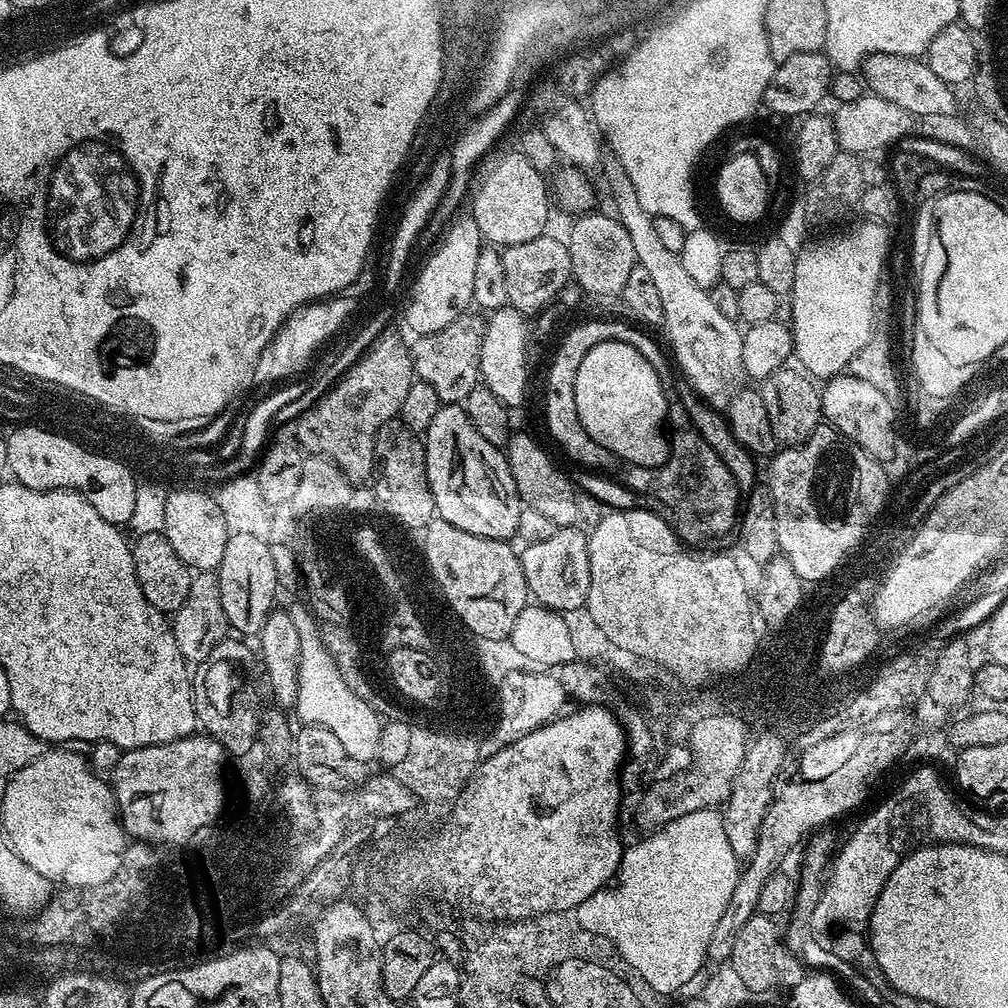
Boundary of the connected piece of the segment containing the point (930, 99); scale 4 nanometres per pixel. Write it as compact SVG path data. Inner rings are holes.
M874 52L864 59L862 79L871 95L896 103L914 118L926 114L957 115L953 85L942 82L942 78L938 78L938 74L934 74L934 70L930 70L930 66L923 59Z

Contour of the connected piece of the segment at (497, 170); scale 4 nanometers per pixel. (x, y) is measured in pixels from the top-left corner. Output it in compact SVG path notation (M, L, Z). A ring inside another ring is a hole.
M496 150L480 160L470 192L470 215L478 222L481 237L489 245L509 248L545 235L550 219L550 188L544 185L544 180L542 173L530 166L519 150Z

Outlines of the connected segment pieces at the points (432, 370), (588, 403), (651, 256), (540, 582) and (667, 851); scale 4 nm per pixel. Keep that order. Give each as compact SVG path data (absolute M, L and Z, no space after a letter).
M465 314L459 316L450 326L442 326L442 330L434 330L425 336L417 335L416 341L411 341L412 370L415 379L422 382L430 382L434 386L434 392L438 394L441 405L460 404L478 386L480 380L480 359L482 358L482 338L484 337L485 317Z
M604 341L590 350L578 366L574 382L577 414L594 438L613 456L640 468L656 470L668 458L670 440L664 436L669 415L666 387L650 364L626 342Z
M615 158L605 159L603 170L608 175L609 186L612 187L612 204L616 207L614 216L630 234L636 263L646 266L646 271L656 283L658 295L662 298L662 328L663 331L668 331L672 352L676 355L681 370L688 375L687 383L705 398L713 398L719 392L727 393L735 389L744 376L742 332L737 321L726 318L726 314L722 314L722 310L714 306L711 291L694 282L686 274L679 255L666 250L666 245L658 239L652 225L652 215L638 199L638 190L634 190L634 182L630 182L630 174L626 174L622 162Z
M560 526L552 537L529 544L523 550L524 577L532 592L547 596L548 602L557 604L557 607L576 608L586 587L590 586L588 532L580 529L580 526Z
M715 807L698 809L694 810L693 813L683 814L682 817L665 824L664 827L652 833L654 833L653 836L646 837L633 848L632 845L625 847L624 857L620 860L620 869L616 871L612 888L608 892L598 893L594 899L589 900L584 908L580 908L580 917L582 917L582 922L587 922L590 930L609 932L612 935L612 940L617 940L620 943L622 956L628 956L629 969L633 964L636 964L632 971L643 974L648 980L652 980L656 989L676 989L676 984L681 984L681 981L689 981L701 975L700 967L704 964L704 955L708 952L708 943L714 940L716 936L715 927L730 902L731 894L734 893L735 884L741 876L742 864L741 861L737 860L734 850L730 848L730 838L726 834L723 815Z

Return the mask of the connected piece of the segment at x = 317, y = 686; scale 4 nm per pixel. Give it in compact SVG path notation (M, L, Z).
M333 653L327 656L304 656L304 668L297 666L297 700L294 712L301 716L305 725L309 724L328 724L331 732L342 742L345 752L351 761L365 760L371 761L372 749L376 744L376 734L381 725L381 717L376 717L376 712L344 681L344 676L340 673L340 668L335 664Z

